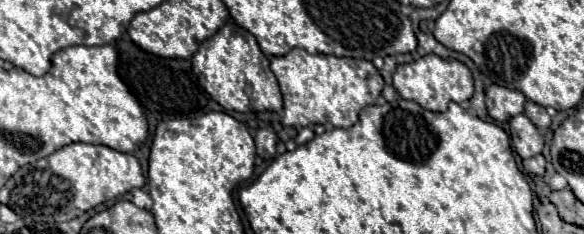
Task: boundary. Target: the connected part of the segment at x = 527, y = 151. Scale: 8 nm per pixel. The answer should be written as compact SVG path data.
M519 114L515 118L509 120L511 126L511 142L515 146L515 152L525 160L525 158L533 158L537 154L541 154L545 140L541 136L541 132L531 124L531 120L525 114Z

